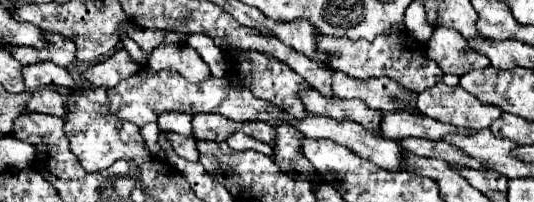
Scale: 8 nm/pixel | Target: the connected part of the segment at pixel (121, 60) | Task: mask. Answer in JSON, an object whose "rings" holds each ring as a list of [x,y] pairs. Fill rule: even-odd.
{"rings":[[[119,50],[113,56],[105,58],[103,62],[91,64],[87,70],[81,72],[81,76],[93,86],[113,88],[117,82],[121,82],[123,78],[129,78],[137,70],[139,66],[129,58],[127,50]]]}

